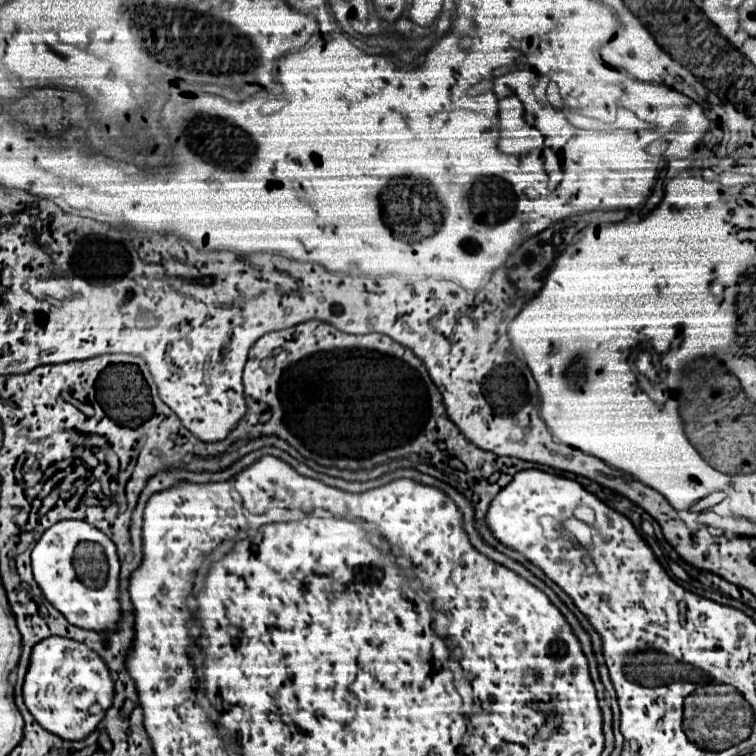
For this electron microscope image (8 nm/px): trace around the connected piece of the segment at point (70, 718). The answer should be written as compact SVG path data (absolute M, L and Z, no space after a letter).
M47 637L43 639L43 643L37 643L33 647L31 665L23 683L23 699L31 715L43 729L67 741L81 741L89 733L95 731L95 727L99 725L99 721L111 707L113 679L109 675L107 663L99 655L95 655L95 651L91 651L87 645L77 643L73 639L65 639L65 637Z

